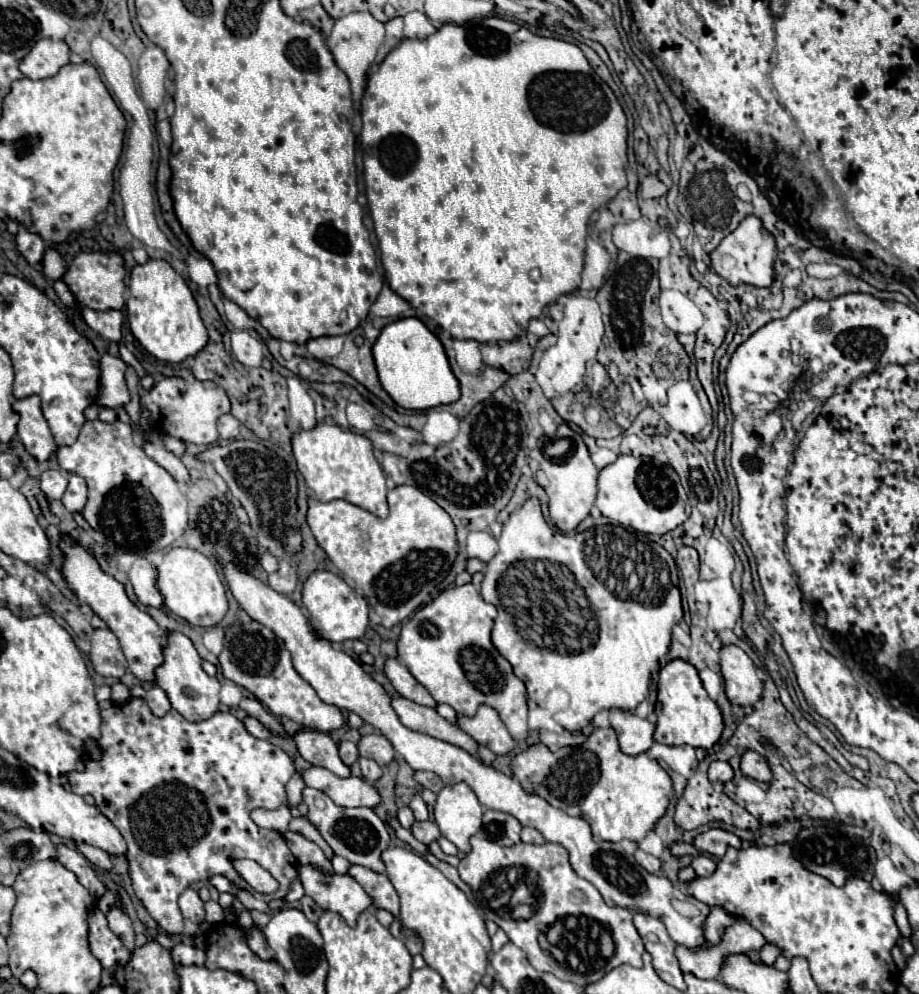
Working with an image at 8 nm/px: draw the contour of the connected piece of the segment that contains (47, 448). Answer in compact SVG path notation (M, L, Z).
M28 396L24 400L12 400L12 410L20 416L16 436L24 444L24 450L38 462L46 462L58 448L52 440L48 422L40 410L40 398Z

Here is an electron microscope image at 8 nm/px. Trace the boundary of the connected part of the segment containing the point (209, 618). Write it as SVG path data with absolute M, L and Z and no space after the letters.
M172 548L170 552L164 554L162 562L158 564L156 588L164 596L164 606L176 616L190 622L192 626L202 626L202 628L216 626L228 610L226 588L214 564L210 562L210 558L192 548Z

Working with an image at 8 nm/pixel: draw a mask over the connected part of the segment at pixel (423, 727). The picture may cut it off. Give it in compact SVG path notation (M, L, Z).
M402 696L392 698L392 708L406 728L434 736L434 738L450 742L450 744L456 744L456 746L468 750L472 756L476 756L476 742L458 726L446 722L436 710L424 708L412 700L402 698Z

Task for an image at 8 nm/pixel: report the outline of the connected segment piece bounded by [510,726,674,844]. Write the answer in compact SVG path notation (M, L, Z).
M610 726L596 728L582 746L566 746L558 752L550 752L544 744L528 746L512 758L510 770L526 792L542 796L568 816L584 818L596 842L632 840L640 844L664 816L674 794L664 768L646 754L624 754Z

